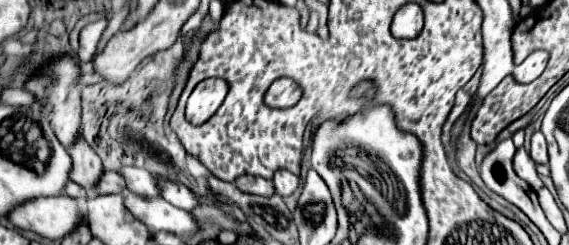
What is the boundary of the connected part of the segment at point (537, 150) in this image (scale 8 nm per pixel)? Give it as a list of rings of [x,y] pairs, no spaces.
[[[538,130],[532,136],[532,148],[530,148],[530,156],[536,164],[548,164],[548,146],[546,146],[546,138],[544,134]]]

